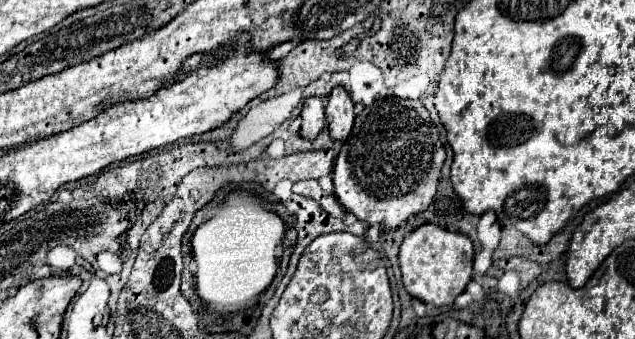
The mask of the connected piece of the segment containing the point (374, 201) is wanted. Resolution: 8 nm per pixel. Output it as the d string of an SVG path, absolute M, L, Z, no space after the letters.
M378 98L356 116L334 170L334 194L344 210L366 224L380 224L382 230L396 230L410 216L420 214L432 202L440 168L446 160L438 128L420 100Z

